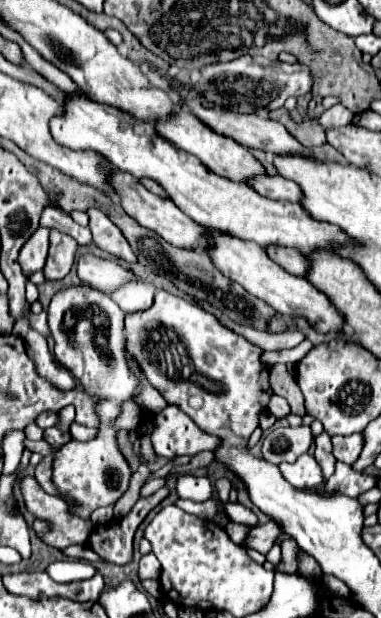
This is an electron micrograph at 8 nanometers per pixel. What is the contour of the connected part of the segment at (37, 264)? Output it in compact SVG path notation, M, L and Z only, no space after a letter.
M39 228L25 242L25 246L19 252L19 264L21 264L25 276L31 276L33 272L43 270L45 258L47 258L47 250L49 250L49 230L47 228Z

